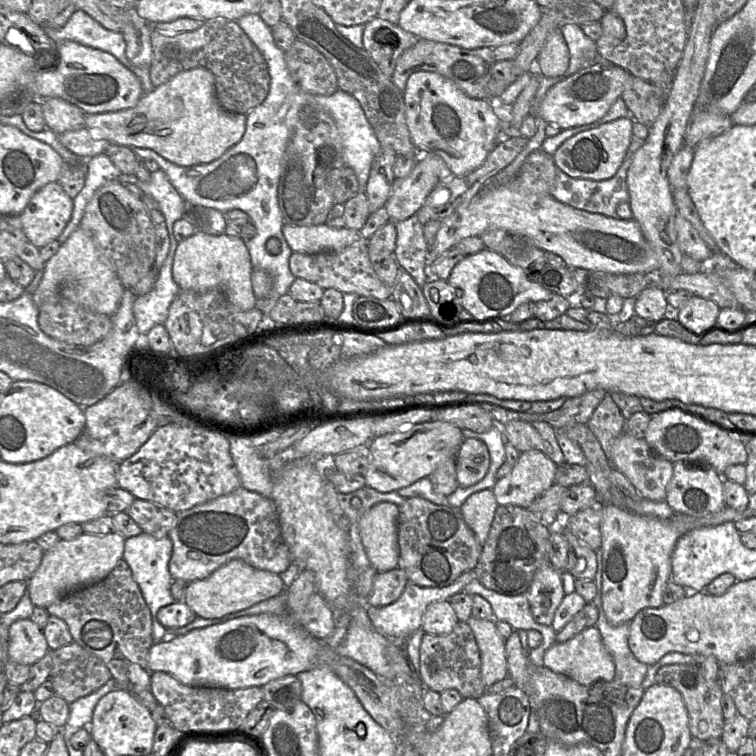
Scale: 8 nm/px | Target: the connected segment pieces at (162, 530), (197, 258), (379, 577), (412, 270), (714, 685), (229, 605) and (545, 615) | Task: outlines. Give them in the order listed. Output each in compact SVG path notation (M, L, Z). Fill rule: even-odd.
M136 498L126 513L140 526L143 533L158 539L168 536L177 519L176 513L171 510L159 504Z
M196 231L178 243L172 268L172 276L180 291L206 292L219 290L238 309L248 311L257 306L251 274L253 266L245 242L240 237L211 235Z
M398 567L378 573L373 580L368 605L382 607L395 602L401 596L407 583L406 574Z
M416 215L395 222L397 231L396 246L392 255L399 268L406 270L422 287L429 280L429 268L426 265L428 244L424 239L423 225Z
M699 664L665 665L658 670L655 683L672 686L680 692L688 712L691 736L700 740L721 738L725 721L721 707L721 685L718 681L706 681Z
M233 559L202 580L188 583L184 603L197 615L205 619L221 618L279 595L285 591L280 575L258 570L240 559Z
M550 562L543 563L534 574L527 592L534 620L551 626L555 612L565 596L561 572Z

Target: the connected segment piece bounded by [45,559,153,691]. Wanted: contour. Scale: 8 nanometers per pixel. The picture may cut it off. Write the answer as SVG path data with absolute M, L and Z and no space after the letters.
M123 559L102 581L74 591L45 609L50 616L67 624L73 641L99 658L120 688L127 691L150 689L152 671L148 666L148 653L153 645L151 612L129 565Z

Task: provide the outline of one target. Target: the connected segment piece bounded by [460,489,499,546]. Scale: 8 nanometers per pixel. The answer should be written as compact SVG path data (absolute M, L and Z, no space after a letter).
M484 489L469 496L460 507L466 524L481 546L486 542L498 505L492 489Z

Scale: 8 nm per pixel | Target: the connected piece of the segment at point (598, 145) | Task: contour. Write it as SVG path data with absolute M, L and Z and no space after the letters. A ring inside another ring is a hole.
M632 117L618 118L598 128L580 132L564 141L553 159L557 168L572 178L602 181L612 178L622 165L633 136Z

